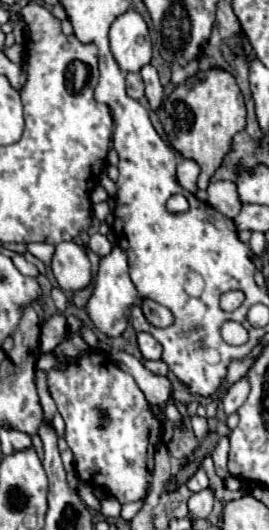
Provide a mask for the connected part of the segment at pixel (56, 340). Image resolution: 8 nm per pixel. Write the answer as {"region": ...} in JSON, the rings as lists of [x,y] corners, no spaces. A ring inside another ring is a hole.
{"region":[[[56,314],[42,323],[40,332],[40,350],[42,353],[52,352],[67,335],[66,317]]]}

